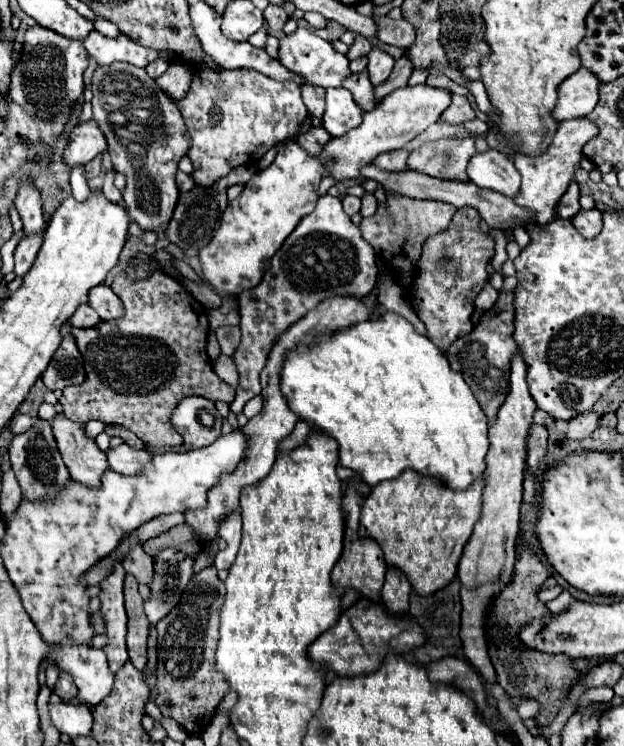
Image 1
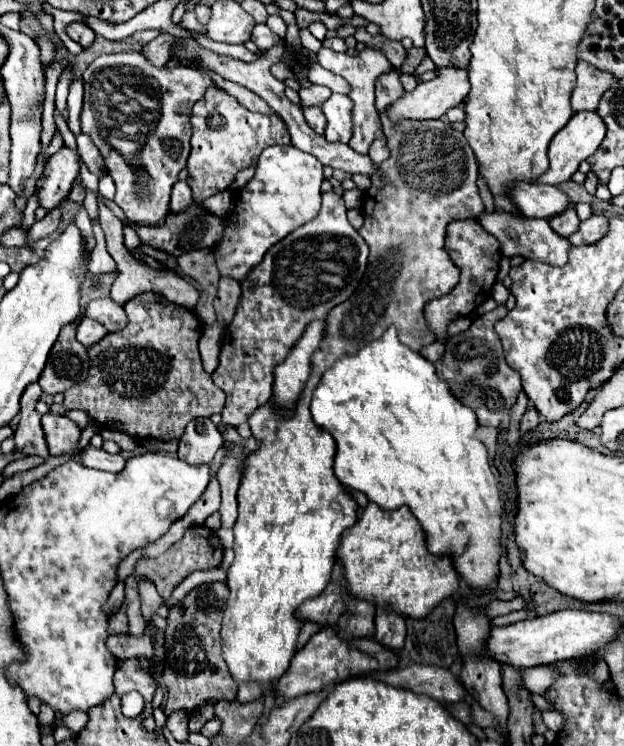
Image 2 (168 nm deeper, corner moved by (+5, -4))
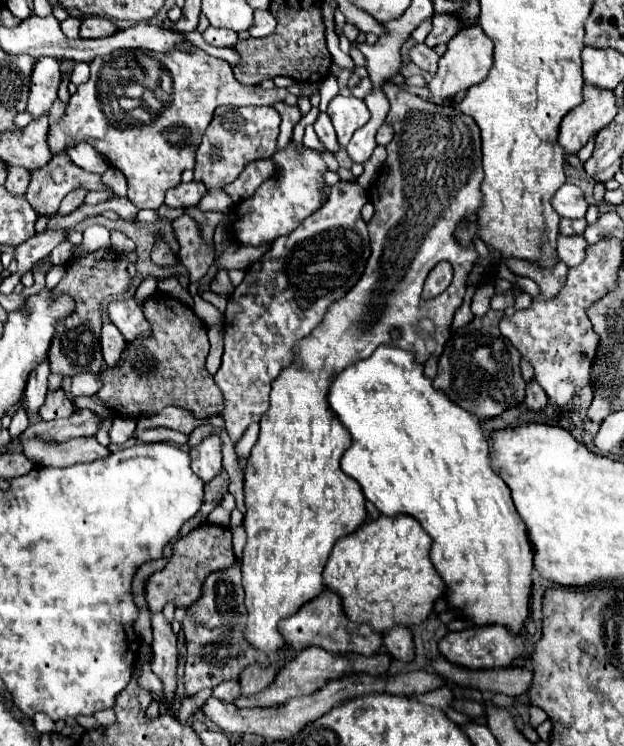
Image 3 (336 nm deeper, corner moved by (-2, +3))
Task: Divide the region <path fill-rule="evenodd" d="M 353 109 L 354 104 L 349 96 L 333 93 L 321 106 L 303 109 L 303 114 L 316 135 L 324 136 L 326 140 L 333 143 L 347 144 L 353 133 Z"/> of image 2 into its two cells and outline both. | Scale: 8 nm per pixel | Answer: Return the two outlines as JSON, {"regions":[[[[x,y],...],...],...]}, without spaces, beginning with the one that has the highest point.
{"regions":[[[[333,93],[321,107],[327,120],[323,136],[330,142],[347,144],[353,133],[354,104],[351,98],[344,94]]],[[[321,106],[303,109],[303,114],[309,127],[312,128],[316,135],[323,136],[327,124]]]]}

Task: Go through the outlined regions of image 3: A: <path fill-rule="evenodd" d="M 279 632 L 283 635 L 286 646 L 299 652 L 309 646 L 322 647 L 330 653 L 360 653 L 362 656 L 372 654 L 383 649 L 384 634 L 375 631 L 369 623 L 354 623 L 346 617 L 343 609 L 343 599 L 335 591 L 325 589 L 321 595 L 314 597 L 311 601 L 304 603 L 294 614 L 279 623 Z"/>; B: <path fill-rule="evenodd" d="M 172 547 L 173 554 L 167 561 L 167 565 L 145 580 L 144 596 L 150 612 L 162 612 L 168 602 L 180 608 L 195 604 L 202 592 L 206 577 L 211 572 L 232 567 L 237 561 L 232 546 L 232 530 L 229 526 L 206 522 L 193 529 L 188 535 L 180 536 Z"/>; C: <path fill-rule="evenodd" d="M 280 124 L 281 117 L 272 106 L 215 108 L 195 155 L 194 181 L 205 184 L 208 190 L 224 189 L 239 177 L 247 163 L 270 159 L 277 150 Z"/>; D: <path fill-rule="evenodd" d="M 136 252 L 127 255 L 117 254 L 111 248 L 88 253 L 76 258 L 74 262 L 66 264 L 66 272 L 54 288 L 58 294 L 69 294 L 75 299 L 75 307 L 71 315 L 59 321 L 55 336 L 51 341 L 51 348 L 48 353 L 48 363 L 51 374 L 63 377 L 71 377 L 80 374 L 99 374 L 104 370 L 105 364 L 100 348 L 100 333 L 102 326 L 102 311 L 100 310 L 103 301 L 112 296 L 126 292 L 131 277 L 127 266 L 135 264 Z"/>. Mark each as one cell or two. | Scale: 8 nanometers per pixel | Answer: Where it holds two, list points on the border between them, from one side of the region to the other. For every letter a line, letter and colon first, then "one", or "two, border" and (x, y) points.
A: one
B: one
C: one
D: one

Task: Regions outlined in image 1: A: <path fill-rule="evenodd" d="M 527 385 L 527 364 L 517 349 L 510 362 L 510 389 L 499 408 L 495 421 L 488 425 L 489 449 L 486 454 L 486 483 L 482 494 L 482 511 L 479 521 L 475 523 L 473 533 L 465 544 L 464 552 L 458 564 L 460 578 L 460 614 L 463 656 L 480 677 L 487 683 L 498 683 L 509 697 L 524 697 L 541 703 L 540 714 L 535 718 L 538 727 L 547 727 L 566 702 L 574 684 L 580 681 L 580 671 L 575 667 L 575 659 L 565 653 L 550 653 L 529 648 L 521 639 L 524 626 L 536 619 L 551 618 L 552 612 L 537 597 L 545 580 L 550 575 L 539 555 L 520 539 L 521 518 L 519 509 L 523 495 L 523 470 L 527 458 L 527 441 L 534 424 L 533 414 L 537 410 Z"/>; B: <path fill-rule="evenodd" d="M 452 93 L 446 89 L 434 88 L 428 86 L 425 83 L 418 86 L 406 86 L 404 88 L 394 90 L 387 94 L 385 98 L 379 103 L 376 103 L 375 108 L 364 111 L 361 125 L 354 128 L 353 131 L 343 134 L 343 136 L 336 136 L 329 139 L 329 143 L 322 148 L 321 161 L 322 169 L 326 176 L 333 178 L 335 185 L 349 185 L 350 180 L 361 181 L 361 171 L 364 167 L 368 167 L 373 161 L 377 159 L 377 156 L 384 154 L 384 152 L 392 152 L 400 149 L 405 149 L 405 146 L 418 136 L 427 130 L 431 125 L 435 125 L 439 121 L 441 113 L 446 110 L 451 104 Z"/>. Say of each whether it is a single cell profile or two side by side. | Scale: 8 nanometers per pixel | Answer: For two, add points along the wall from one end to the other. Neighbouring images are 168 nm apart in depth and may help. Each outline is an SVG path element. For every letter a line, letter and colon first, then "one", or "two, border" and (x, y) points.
A: two, border (519, 538), (512, 573), (491, 597), (483, 616), (485, 650), (496, 682)
B: one

